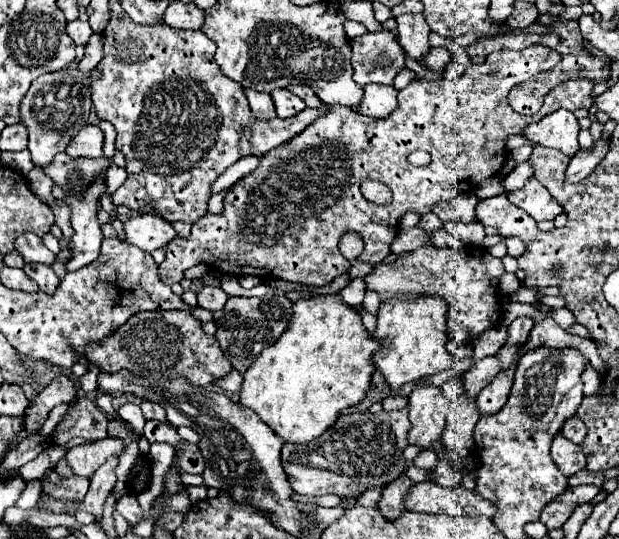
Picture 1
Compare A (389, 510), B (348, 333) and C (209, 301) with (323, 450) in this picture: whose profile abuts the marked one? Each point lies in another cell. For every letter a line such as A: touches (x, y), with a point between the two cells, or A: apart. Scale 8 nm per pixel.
A: touches (394, 480)
B: touches (315, 437)
C: apart

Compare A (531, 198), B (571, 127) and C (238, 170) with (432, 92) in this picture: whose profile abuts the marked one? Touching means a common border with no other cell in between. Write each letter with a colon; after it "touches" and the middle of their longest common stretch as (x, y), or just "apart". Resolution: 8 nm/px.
A: apart
B: touches (543, 117)
C: touches (249, 173)

